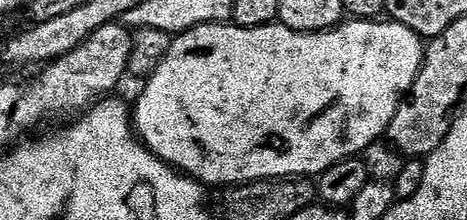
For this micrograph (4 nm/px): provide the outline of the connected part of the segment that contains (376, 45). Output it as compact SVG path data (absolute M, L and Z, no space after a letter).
M357 19L355 21L345 21L339 27L333 27L330 31L315 31L314 33L302 33L301 31L292 31L288 27L273 25L270 27L237 27L228 23L207 23L201 27L195 27L189 31L185 31L183 35L177 35L171 40L170 46L164 52L163 59L155 64L154 70L147 76L148 84L144 87L144 92L140 95L136 107L134 103L134 130L141 143L148 150L152 151L163 163L169 163L171 167L175 167L177 171L185 174L190 179L196 180L198 183L207 185L209 188L223 188L225 185L239 185L241 183L256 183L259 179L291 179L293 177L319 177L326 169L330 169L330 165L334 165L343 159L351 159L359 156L361 153L367 152L373 143L377 142L387 132L390 121L394 117L394 113L400 108L406 96L411 92L412 86L416 78L420 76L420 66L424 64L424 53L426 50L425 40L421 39L406 25L395 21L373 21L370 19Z

